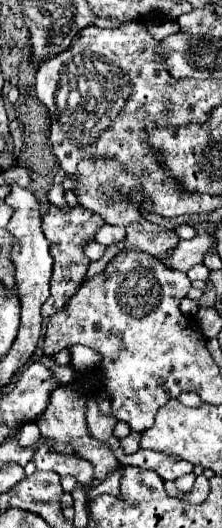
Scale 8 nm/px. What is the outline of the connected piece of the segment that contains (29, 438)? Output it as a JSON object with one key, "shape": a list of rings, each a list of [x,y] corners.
{"shape":[[[28,422],[22,426],[17,435],[17,440],[21,447],[33,446],[40,437],[39,427],[35,422]]]}

